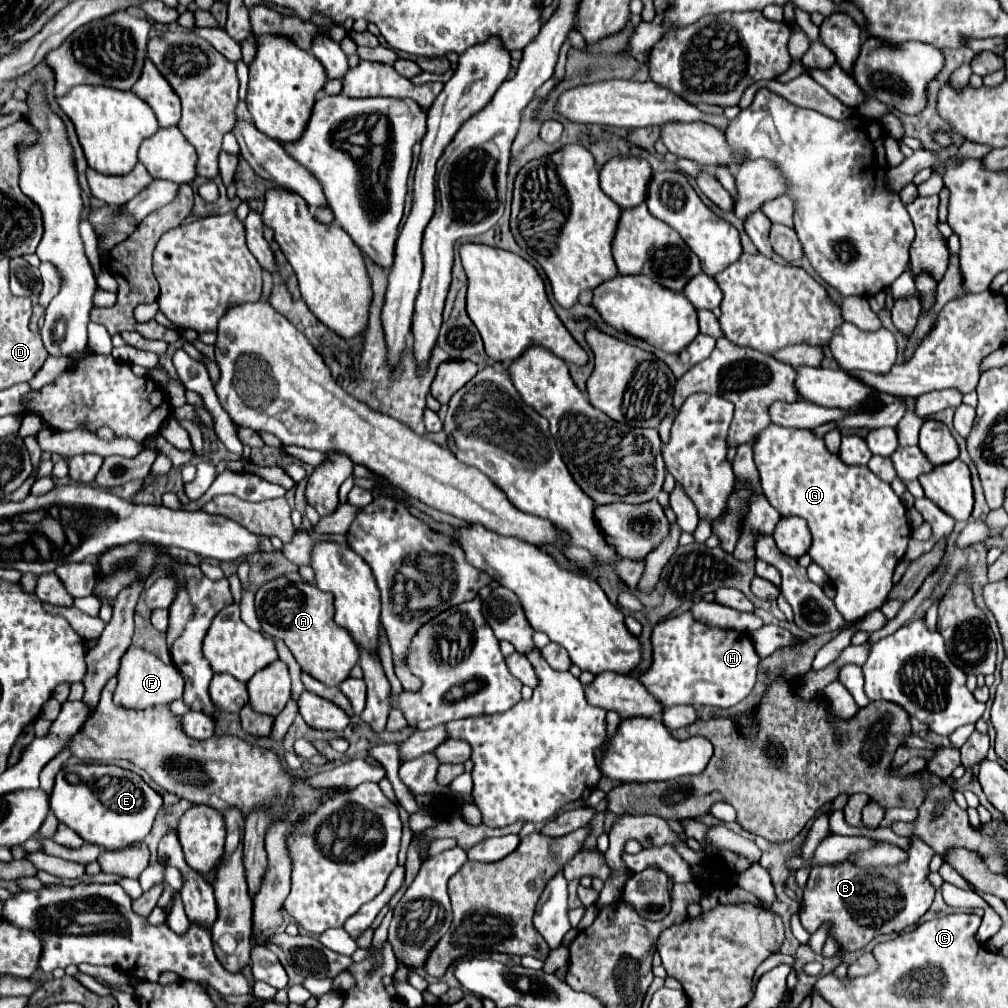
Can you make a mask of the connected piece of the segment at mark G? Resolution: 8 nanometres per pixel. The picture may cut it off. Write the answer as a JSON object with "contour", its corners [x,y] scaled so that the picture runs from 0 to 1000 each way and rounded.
{"contour":[[[771,421],[755,427],[749,440],[749,460],[755,474],[757,490],[763,494],[765,502],[773,506],[775,512],[795,512],[801,516],[807,540],[801,550],[811,558],[822,571],[828,583],[828,601],[840,617],[856,613],[860,607],[872,605],[886,581],[884,571],[890,558],[900,546],[904,534],[904,524],[898,512],[898,502],[894,494],[884,486],[884,482],[872,476],[860,462],[838,462],[832,452],[818,444],[818,438],[803,427],[783,427]]]}

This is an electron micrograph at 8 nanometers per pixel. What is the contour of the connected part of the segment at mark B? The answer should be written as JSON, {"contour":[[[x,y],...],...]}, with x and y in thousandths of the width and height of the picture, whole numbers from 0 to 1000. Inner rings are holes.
{"contour":[[[910,829],[904,831],[900,853],[892,859],[850,859],[848,855],[836,855],[830,859],[807,861],[793,899],[795,919],[807,927],[814,917],[822,915],[822,929],[832,937],[832,950],[838,944],[854,942],[872,929],[872,925],[894,925],[912,915],[928,891],[928,881],[922,877],[920,867],[922,851],[918,851],[918,835]]]}

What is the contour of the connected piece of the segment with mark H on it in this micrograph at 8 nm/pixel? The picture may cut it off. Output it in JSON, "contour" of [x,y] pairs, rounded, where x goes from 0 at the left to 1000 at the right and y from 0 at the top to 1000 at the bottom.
{"contour":[[[686,605],[656,615],[648,623],[646,637],[648,661],[636,671],[636,677],[662,702],[672,698],[725,702],[739,694],[751,677],[755,653],[749,647],[745,631],[691,617]]]}

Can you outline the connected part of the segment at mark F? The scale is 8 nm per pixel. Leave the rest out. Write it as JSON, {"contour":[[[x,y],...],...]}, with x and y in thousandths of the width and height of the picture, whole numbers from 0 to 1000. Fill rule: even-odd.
{"contour":[[[132,639],[126,643],[126,647],[120,653],[120,661],[116,665],[116,683],[112,688],[112,696],[116,700],[138,704],[156,698],[170,698],[180,690],[182,690],[182,673],[172,659],[160,657],[160,653],[156,653],[152,647],[144,643]]]}

